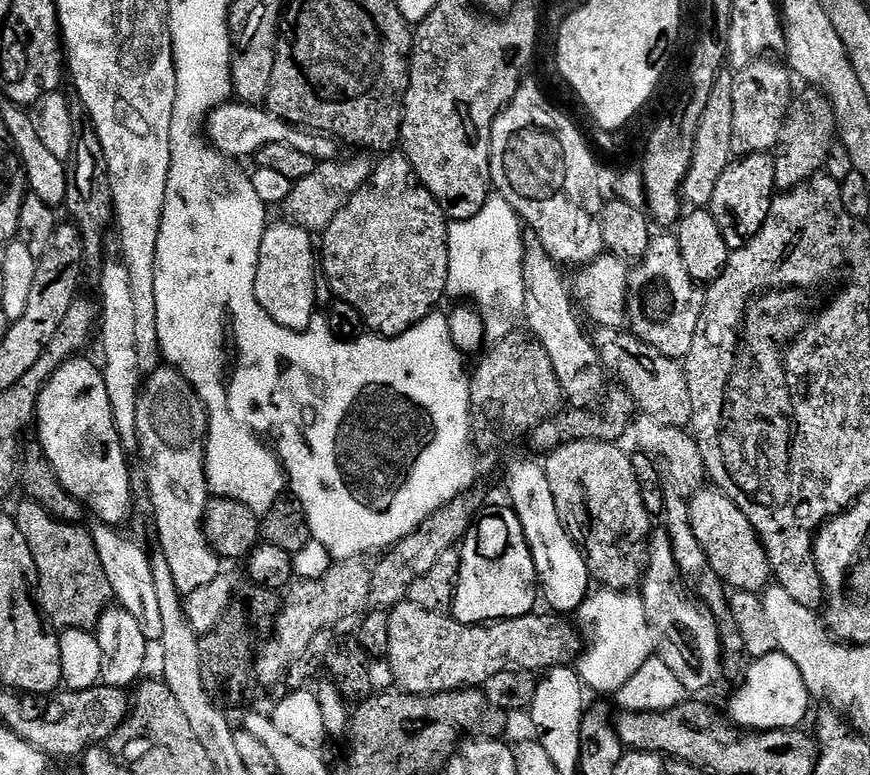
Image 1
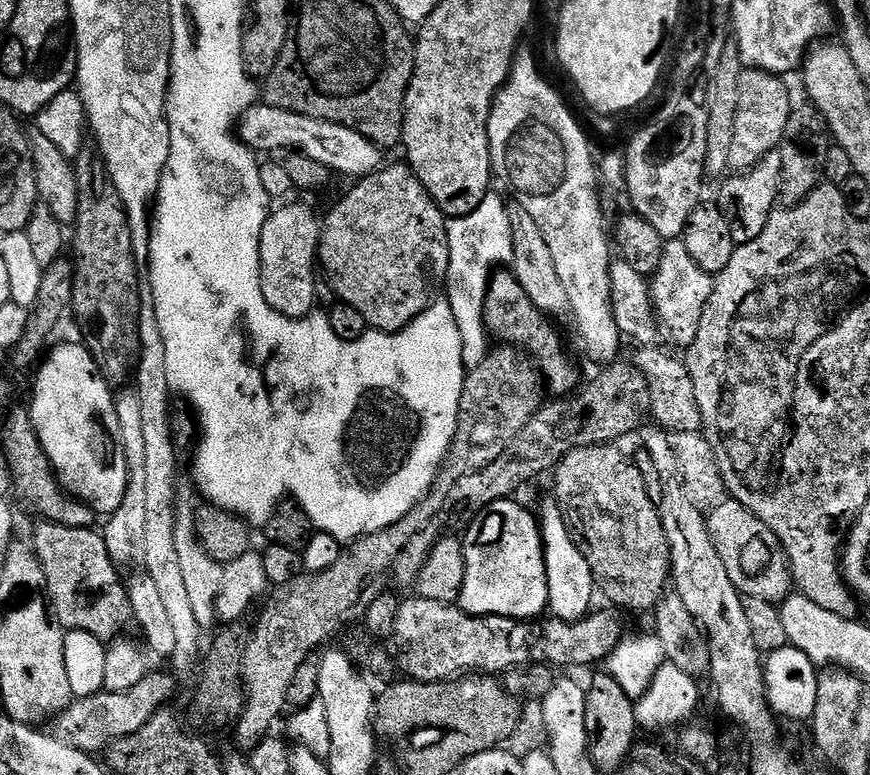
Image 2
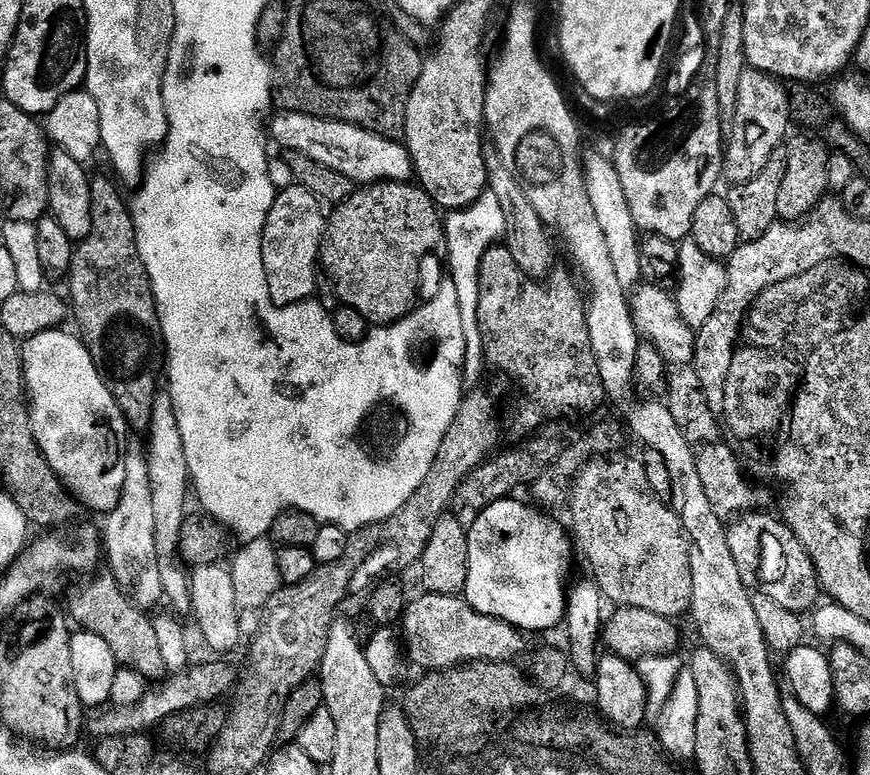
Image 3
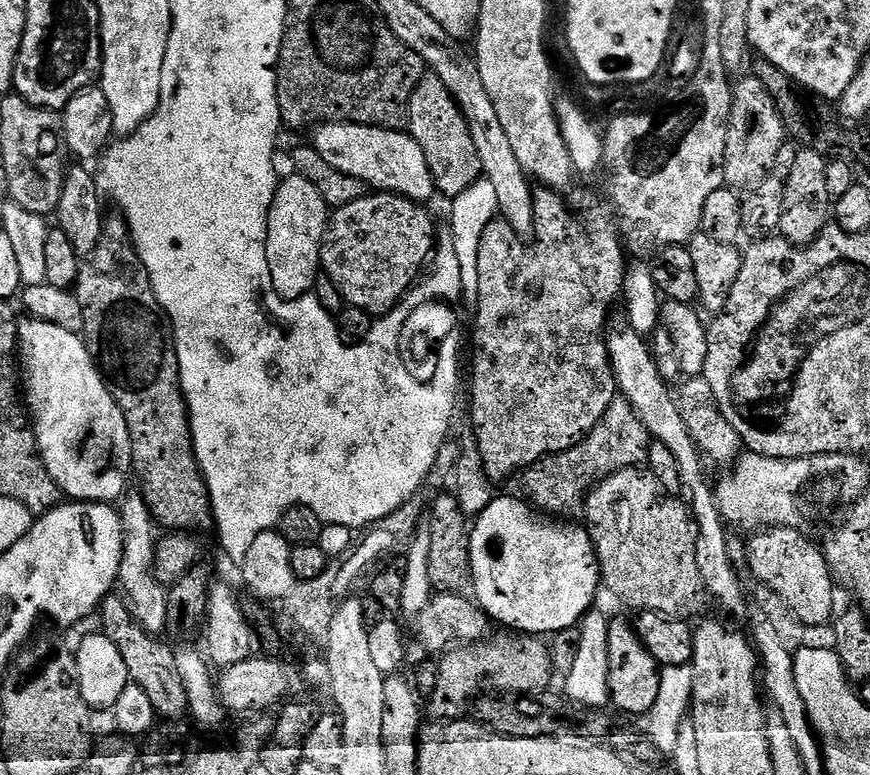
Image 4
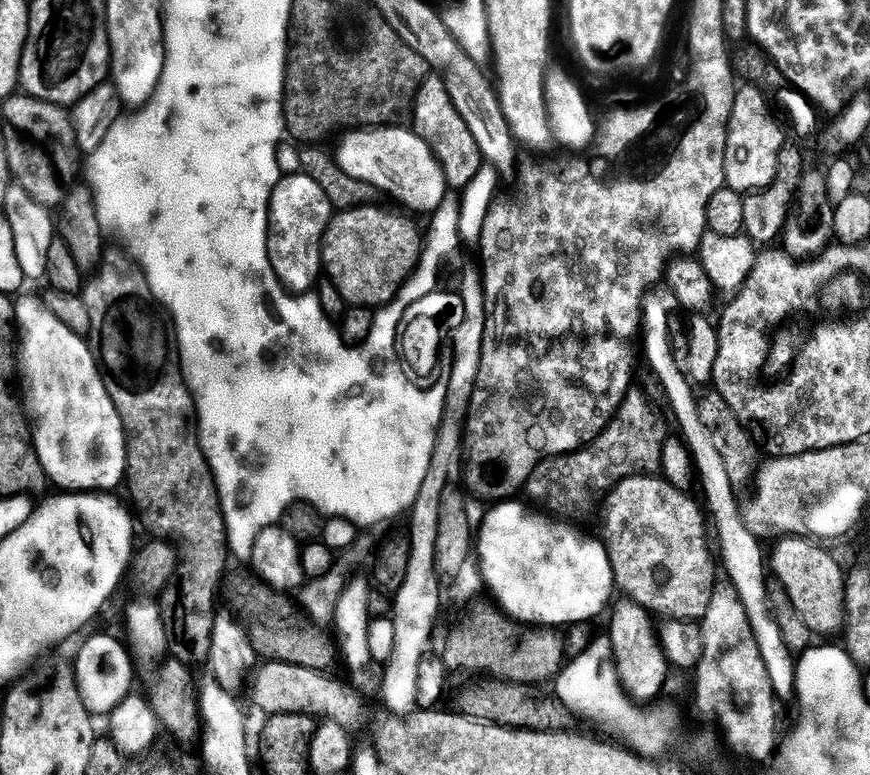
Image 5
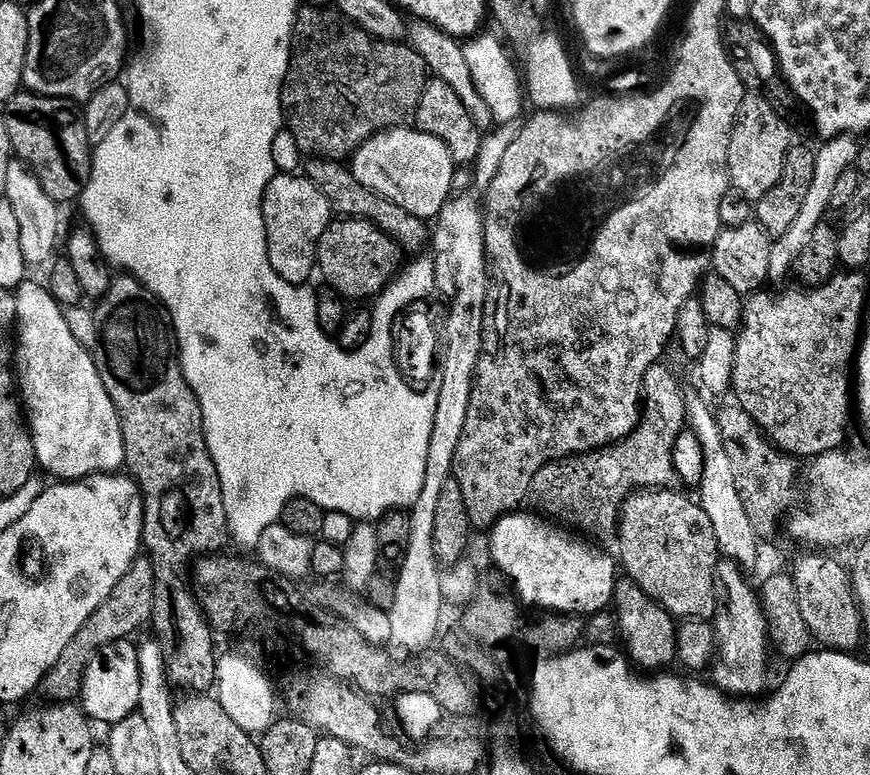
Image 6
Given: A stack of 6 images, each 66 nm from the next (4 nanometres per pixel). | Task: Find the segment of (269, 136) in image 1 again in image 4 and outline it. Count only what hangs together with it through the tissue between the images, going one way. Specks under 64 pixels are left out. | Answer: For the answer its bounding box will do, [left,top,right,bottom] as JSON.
[311,124,437,202]

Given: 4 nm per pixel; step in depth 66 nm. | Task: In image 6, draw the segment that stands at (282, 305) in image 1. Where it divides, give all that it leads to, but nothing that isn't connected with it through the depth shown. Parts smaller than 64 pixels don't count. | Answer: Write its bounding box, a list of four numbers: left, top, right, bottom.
[264,174,334,285]

